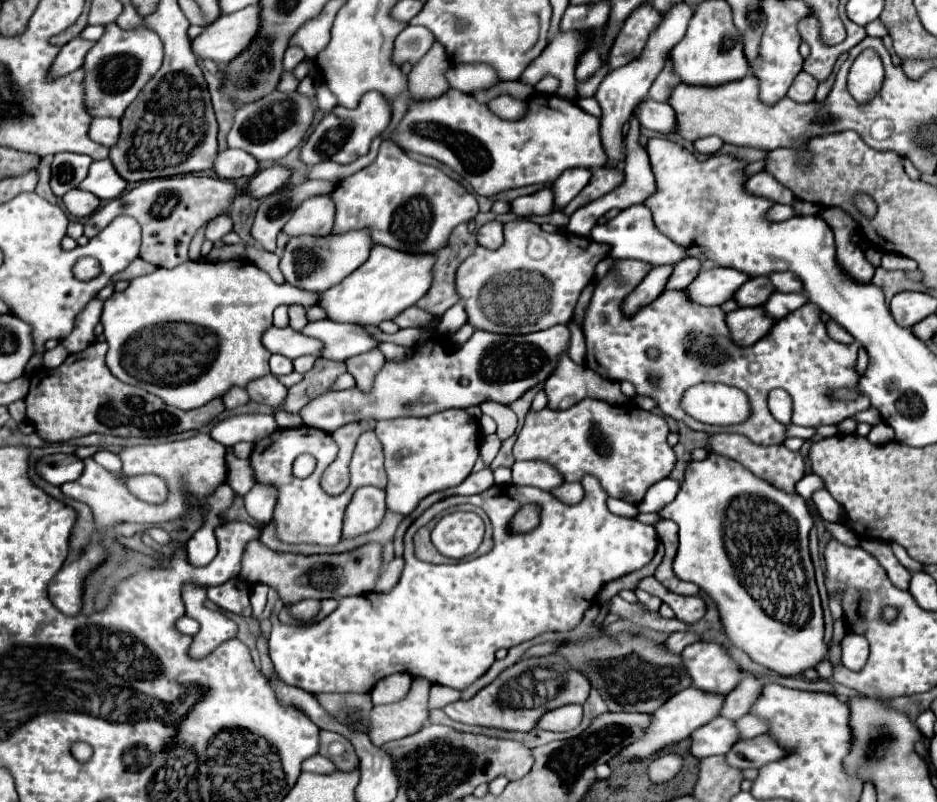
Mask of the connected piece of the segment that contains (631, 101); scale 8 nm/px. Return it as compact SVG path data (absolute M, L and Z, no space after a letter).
M679 3L679 5L671 7L663 15L661 25L651 33L651 37L647 41L647 47L641 53L641 57L627 63L627 65L623 65L623 67L619 67L619 69L615 69L615 71L611 71L603 79L603 83L599 85L599 89L595 93L595 99L601 105L601 139L603 139L603 147L605 147L605 153L607 153L607 165L605 167L617 169L621 165L621 161L625 159L625 153L623 153L623 125L630 119L634 107L647 97L651 83L655 81L655 77L663 69L665 55L675 47L675 43L679 43L683 39L683 35L687 31L685 25L689 23L691 15L693 15L693 9L689 9L687 3Z

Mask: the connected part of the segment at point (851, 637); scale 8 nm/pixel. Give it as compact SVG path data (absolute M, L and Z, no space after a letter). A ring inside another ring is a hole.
M847 633L841 641L843 647L843 665L851 671L861 671L869 657L869 643L863 635Z

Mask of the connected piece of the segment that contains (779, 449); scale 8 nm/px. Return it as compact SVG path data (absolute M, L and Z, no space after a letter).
M721 433L721 435L711 435L709 437L709 449L719 453L719 455L725 455L729 459L735 459L739 461L743 467L747 467L751 473L755 473L757 477L761 479L767 479L773 487L781 489L781 491L787 491L787 493L797 493L795 491L795 485L797 481L803 479L805 471L807 471L807 463L805 463L805 457L799 453L799 451L789 451L785 445L771 445L771 447L763 447L763 445L757 445L757 443L751 443L747 437L743 435L727 435L727 433Z

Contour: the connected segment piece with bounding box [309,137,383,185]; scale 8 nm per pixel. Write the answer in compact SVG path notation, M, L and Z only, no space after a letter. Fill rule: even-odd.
M377 137L373 141L373 145L371 145L371 151L367 155L359 157L357 161L349 163L349 165L339 165L339 163L333 163L333 161L323 161L319 165L313 165L311 173L309 173L309 179L325 179L325 181L331 181L331 183L337 185L339 181L343 181L345 177L353 175L355 171L365 169L367 165L371 165L375 161L375 157L377 157L377 149L379 149L381 143L383 143L383 139Z

